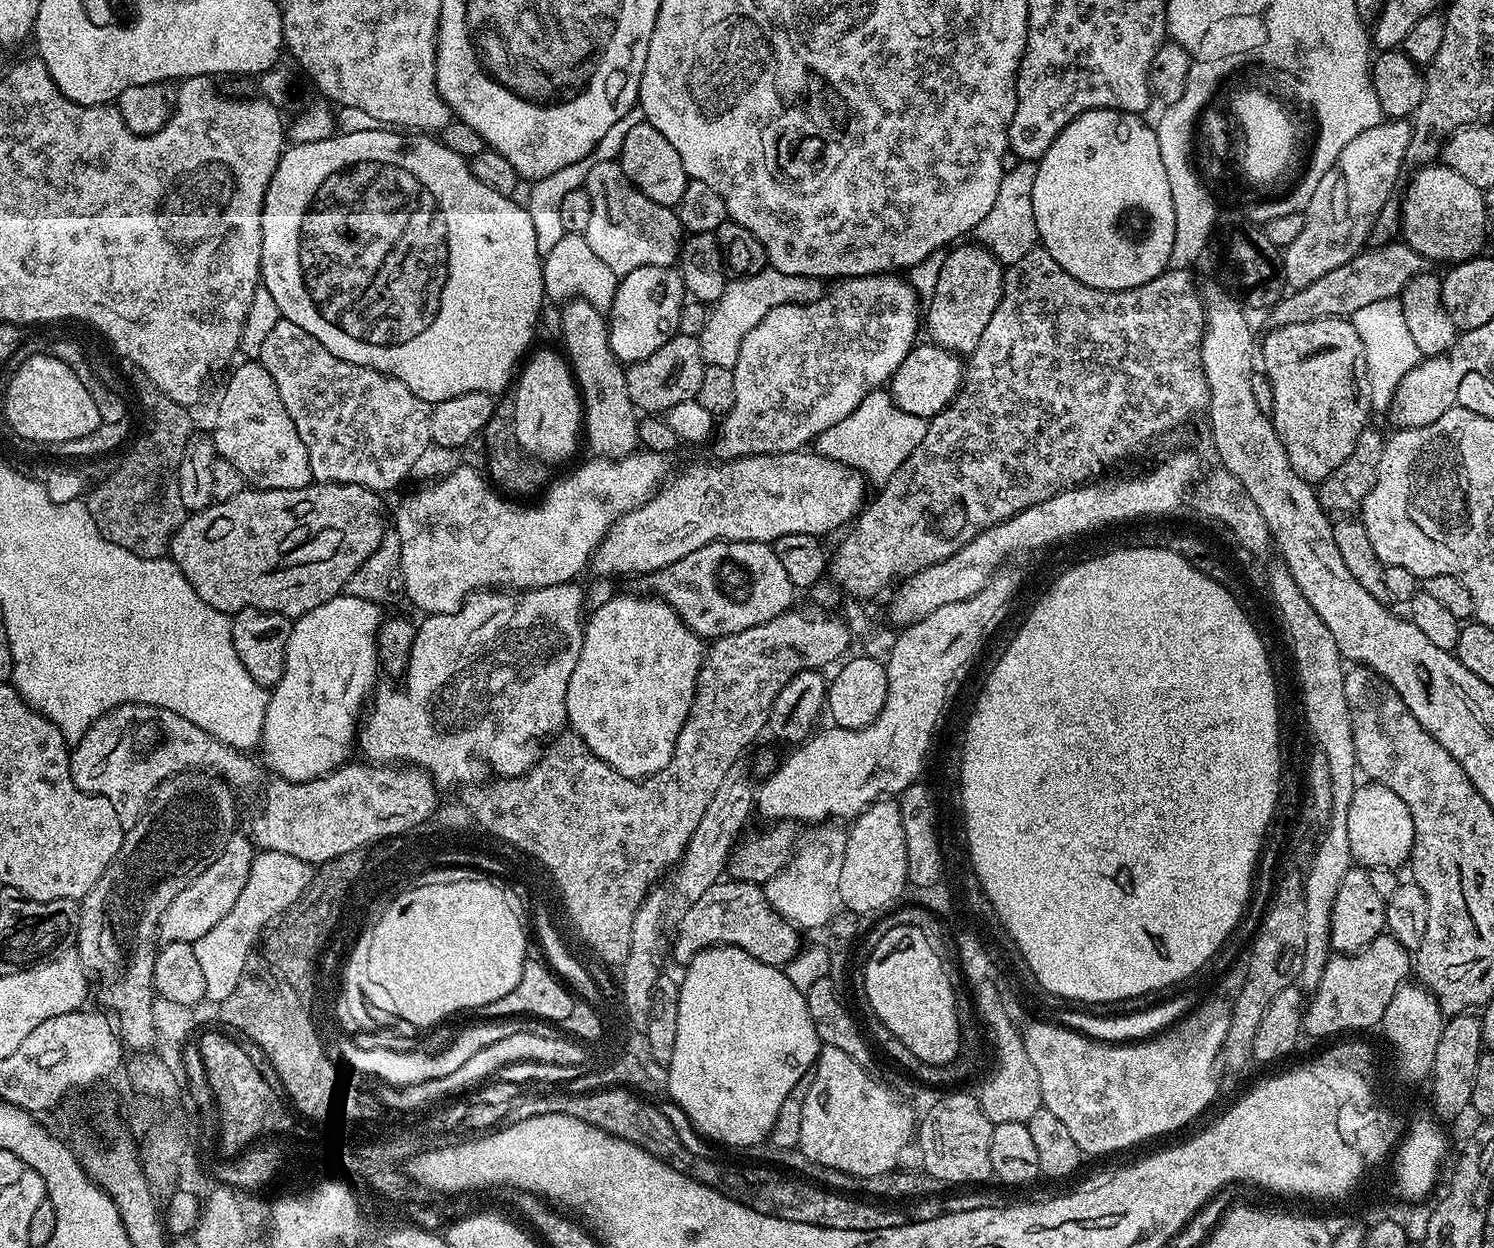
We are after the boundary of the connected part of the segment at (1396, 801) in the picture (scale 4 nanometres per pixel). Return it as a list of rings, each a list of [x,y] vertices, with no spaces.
[[[1375,782],[1359,785],[1350,798],[1350,815],[1346,817],[1346,834],[1350,834],[1350,850],[1353,861],[1367,869],[1374,866],[1386,866],[1399,869],[1400,864],[1407,865],[1412,854],[1414,842],[1414,818],[1406,810],[1406,802],[1390,790]]]

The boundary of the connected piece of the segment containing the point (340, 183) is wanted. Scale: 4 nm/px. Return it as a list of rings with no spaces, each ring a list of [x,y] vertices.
[[[365,130],[361,133],[335,134],[322,141],[293,143],[285,147],[264,199],[260,259],[262,286],[270,298],[278,302],[281,317],[294,322],[294,326],[302,326],[306,334],[318,338],[330,354],[401,380],[428,404],[471,392],[499,394],[508,383],[508,387],[513,383],[522,357],[533,347],[536,319],[540,316],[540,307],[546,303],[542,257],[538,254],[538,242],[534,238],[534,222],[530,222],[527,207],[516,202],[513,197],[498,194],[498,190],[490,190],[490,186],[478,182],[472,173],[471,163],[448,149],[440,138],[432,134]]]

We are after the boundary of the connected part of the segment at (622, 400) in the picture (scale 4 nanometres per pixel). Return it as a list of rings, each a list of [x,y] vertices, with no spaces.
[[[570,299],[563,305],[560,312],[560,336],[564,339],[563,355],[568,361],[572,375],[576,378],[576,387],[580,390],[582,401],[582,428],[586,433],[586,444],[593,448],[593,453],[604,458],[630,456],[637,451],[636,439],[642,436],[642,428],[638,423],[638,410],[630,402],[630,394],[626,390],[626,368],[620,359],[610,350],[608,341],[608,322],[603,311],[581,299]]]

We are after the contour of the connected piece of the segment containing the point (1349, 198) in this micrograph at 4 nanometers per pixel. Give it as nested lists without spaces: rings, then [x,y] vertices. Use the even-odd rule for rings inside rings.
[[[1389,119],[1387,122],[1376,124],[1370,130],[1362,130],[1358,138],[1346,144],[1342,154],[1338,154],[1335,166],[1326,170],[1326,174],[1322,174],[1308,208],[1303,211],[1302,234],[1298,234],[1298,238],[1294,238],[1294,242],[1290,242],[1290,246],[1283,249],[1282,267],[1284,266],[1284,276],[1288,279],[1289,289],[1305,288],[1310,286],[1310,282],[1318,282],[1322,274],[1338,270],[1338,266],[1353,260],[1369,243],[1376,219],[1386,206],[1386,202],[1393,199],[1392,191],[1395,190],[1396,179],[1404,168],[1406,150],[1411,137],[1412,126],[1407,119]]]

